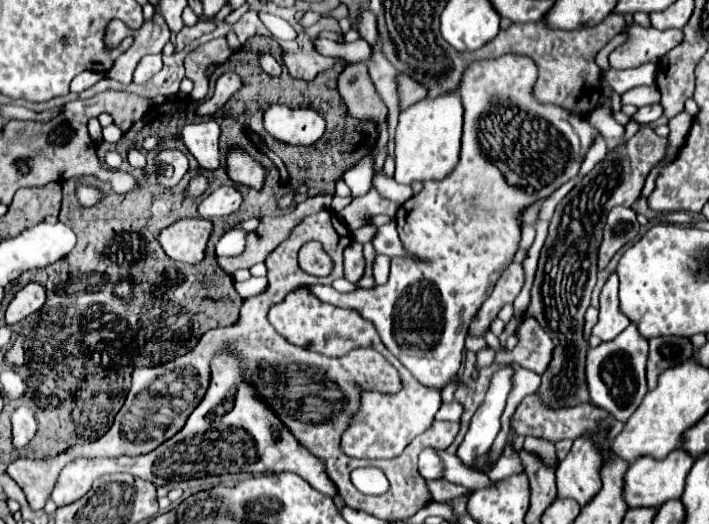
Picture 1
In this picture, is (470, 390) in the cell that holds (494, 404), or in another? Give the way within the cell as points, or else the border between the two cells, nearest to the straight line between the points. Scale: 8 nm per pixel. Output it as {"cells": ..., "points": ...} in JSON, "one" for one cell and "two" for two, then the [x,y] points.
{"cells":"two","points":[[455,454],[467,432],[472,416],[480,408],[481,403],[484,403],[485,395],[488,393],[496,368]]}

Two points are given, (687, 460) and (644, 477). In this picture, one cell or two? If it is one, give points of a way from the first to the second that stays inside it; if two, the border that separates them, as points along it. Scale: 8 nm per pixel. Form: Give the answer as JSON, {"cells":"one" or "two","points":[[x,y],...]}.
{"cells":"one","points":[[669,474]]}

